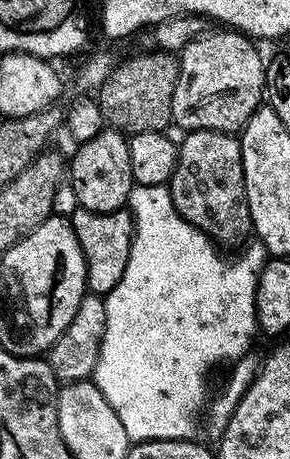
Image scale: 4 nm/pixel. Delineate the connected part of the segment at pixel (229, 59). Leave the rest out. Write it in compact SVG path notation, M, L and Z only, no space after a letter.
M233 30L207 31L197 36L188 46L184 46L178 62L178 81L172 94L172 121L179 124L182 130L199 132L237 133L248 122L252 113L260 107L264 100L266 86L266 66L264 56L258 53L259 45L251 37Z

